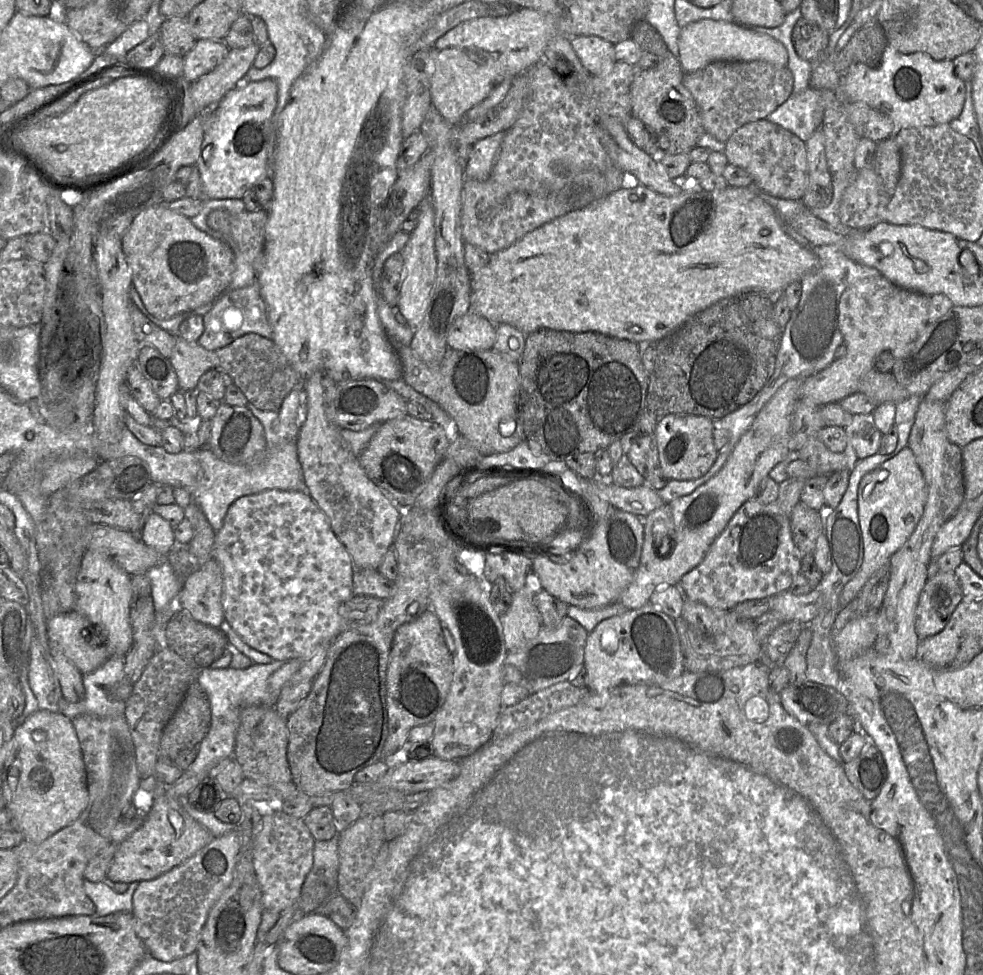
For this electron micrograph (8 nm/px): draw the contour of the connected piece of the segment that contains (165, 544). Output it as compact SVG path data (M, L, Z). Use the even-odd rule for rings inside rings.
M154 511L146 518L140 537L145 544L162 555L167 555L175 543L174 528Z

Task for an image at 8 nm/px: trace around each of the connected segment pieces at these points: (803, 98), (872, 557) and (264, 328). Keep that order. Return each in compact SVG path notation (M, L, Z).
M807 88L801 93L791 95L766 120L783 127L805 143L820 128L825 110L838 107L840 103L833 91L822 92Z
M908 445L862 478L858 488L858 517L863 537L864 558L857 575L842 589L839 597L840 610L857 596L862 587L877 570L889 564L893 554L904 545L914 531L924 512L926 502L927 484Z
M257 279L244 288L225 291L203 318L205 328L197 343L206 350L215 351L223 348L248 333L256 333L266 338L272 338L267 307L262 298Z

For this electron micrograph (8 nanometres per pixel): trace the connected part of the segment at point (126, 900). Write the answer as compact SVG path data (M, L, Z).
M84 880L84 890L95 906L95 915L106 916L116 912L132 913L133 893L139 882L132 882L124 893L117 893L103 882Z

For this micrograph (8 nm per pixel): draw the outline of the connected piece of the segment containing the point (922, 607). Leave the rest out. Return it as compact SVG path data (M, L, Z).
M954 571L938 572L928 579L916 610L916 631L920 639L942 631L964 597Z

